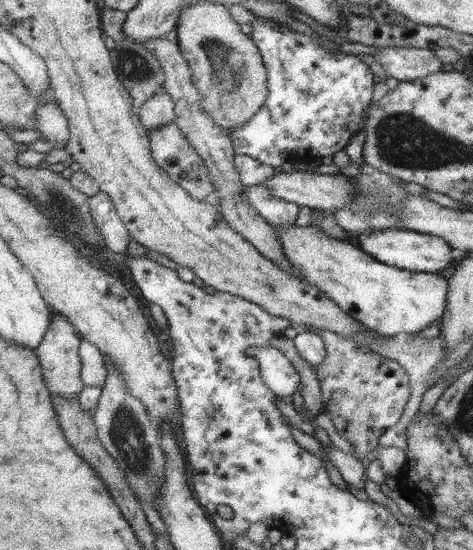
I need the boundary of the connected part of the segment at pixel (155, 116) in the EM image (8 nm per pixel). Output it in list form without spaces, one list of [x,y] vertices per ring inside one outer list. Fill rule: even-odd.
[[[161,88],[146,99],[145,103],[136,109],[136,112],[142,125],[149,131],[158,125],[173,121],[174,103],[164,88]]]

